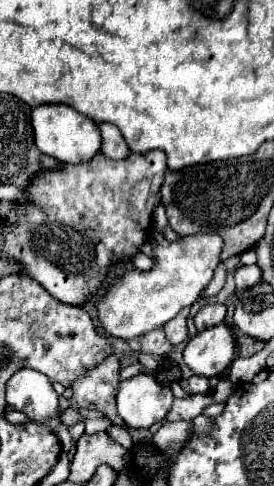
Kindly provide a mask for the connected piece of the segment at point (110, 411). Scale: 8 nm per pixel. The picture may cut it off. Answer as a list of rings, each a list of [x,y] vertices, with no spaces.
[[[116,355],[106,357],[98,367],[82,375],[82,379],[74,381],[74,399],[78,407],[82,409],[98,409],[112,421],[112,425],[126,427],[122,419],[116,413],[116,389],[118,389],[118,373],[120,373],[120,363]]]

